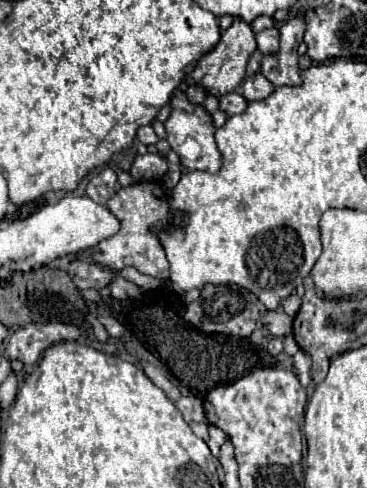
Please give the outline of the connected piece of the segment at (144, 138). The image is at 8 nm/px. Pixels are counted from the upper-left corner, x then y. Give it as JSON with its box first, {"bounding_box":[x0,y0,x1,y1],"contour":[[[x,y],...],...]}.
{"bounding_box":[137,126,159,146],"contour":[[[141,126],[141,128],[137,130],[137,138],[139,138],[143,144],[147,144],[147,146],[159,142],[159,138],[157,138],[157,134],[153,132],[151,126]]]}

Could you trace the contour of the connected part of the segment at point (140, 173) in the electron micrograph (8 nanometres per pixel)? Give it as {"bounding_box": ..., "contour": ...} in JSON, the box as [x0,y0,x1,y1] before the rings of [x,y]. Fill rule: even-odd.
{"bounding_box":[131,154,167,180],"contour":[[[143,154],[137,156],[131,166],[131,176],[139,180],[159,180],[167,172],[167,160],[161,154]]]}

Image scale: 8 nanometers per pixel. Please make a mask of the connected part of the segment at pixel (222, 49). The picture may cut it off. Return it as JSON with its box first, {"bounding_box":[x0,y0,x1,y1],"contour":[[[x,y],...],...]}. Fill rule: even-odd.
{"bounding_box":[185,20,257,96],"contour":[[[235,20],[235,24],[221,32],[221,40],[219,44],[203,54],[197,64],[195,64],[195,70],[191,70],[187,76],[185,76],[185,82],[189,86],[201,86],[207,90],[207,94],[211,96],[223,96],[223,94],[229,94],[229,92],[235,92],[235,88],[241,84],[241,80],[245,78],[245,68],[247,68],[247,60],[249,56],[253,54],[253,50],[257,50],[257,44],[255,44],[255,34],[251,30],[249,24],[245,24],[243,20]]]}

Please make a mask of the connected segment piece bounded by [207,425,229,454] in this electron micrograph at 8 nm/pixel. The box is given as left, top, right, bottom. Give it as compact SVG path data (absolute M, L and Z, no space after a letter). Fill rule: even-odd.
M211 425L209 428L209 440L207 442L211 453L218 454L220 446L224 444L225 438L229 438L220 428Z

